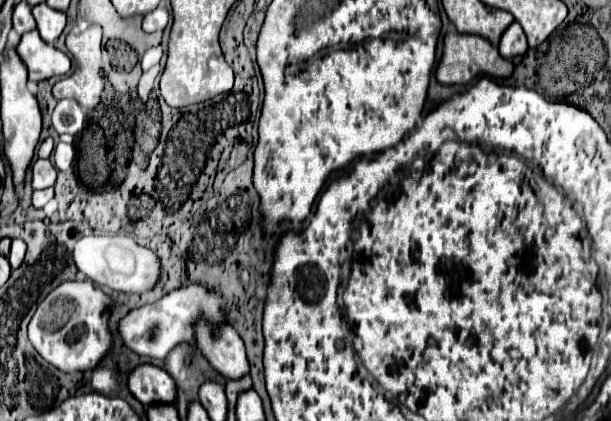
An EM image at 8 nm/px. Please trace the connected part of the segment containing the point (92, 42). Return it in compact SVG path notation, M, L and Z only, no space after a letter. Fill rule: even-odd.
M90 26L88 30L84 32L70 32L66 36L66 48L68 52L74 56L76 60L76 70L62 78L60 82L54 84L52 88L52 94L56 100L62 100L62 98L74 98L82 108L86 110L92 110L100 104L100 94L104 90L104 80L102 80L102 56L100 56L100 50L102 50L102 28L100 26Z

